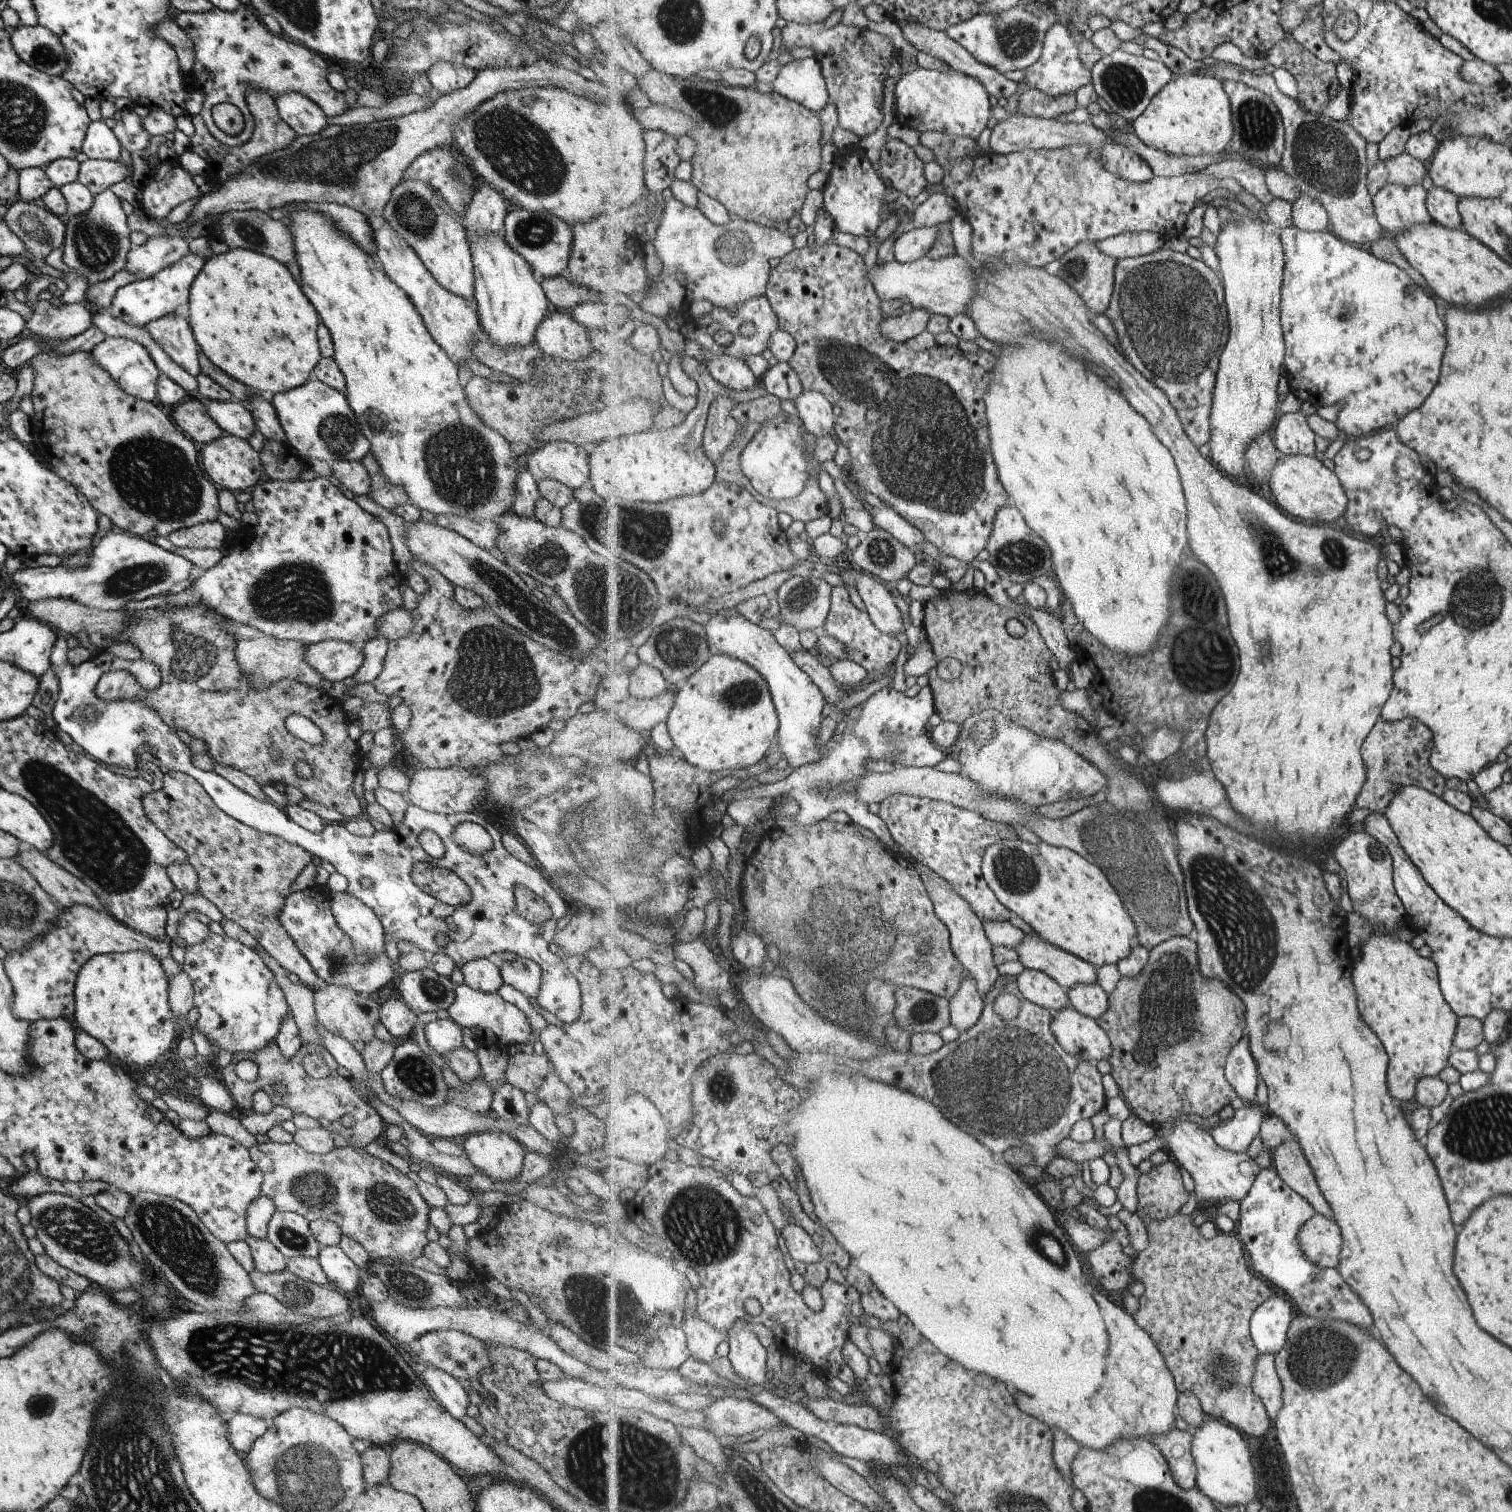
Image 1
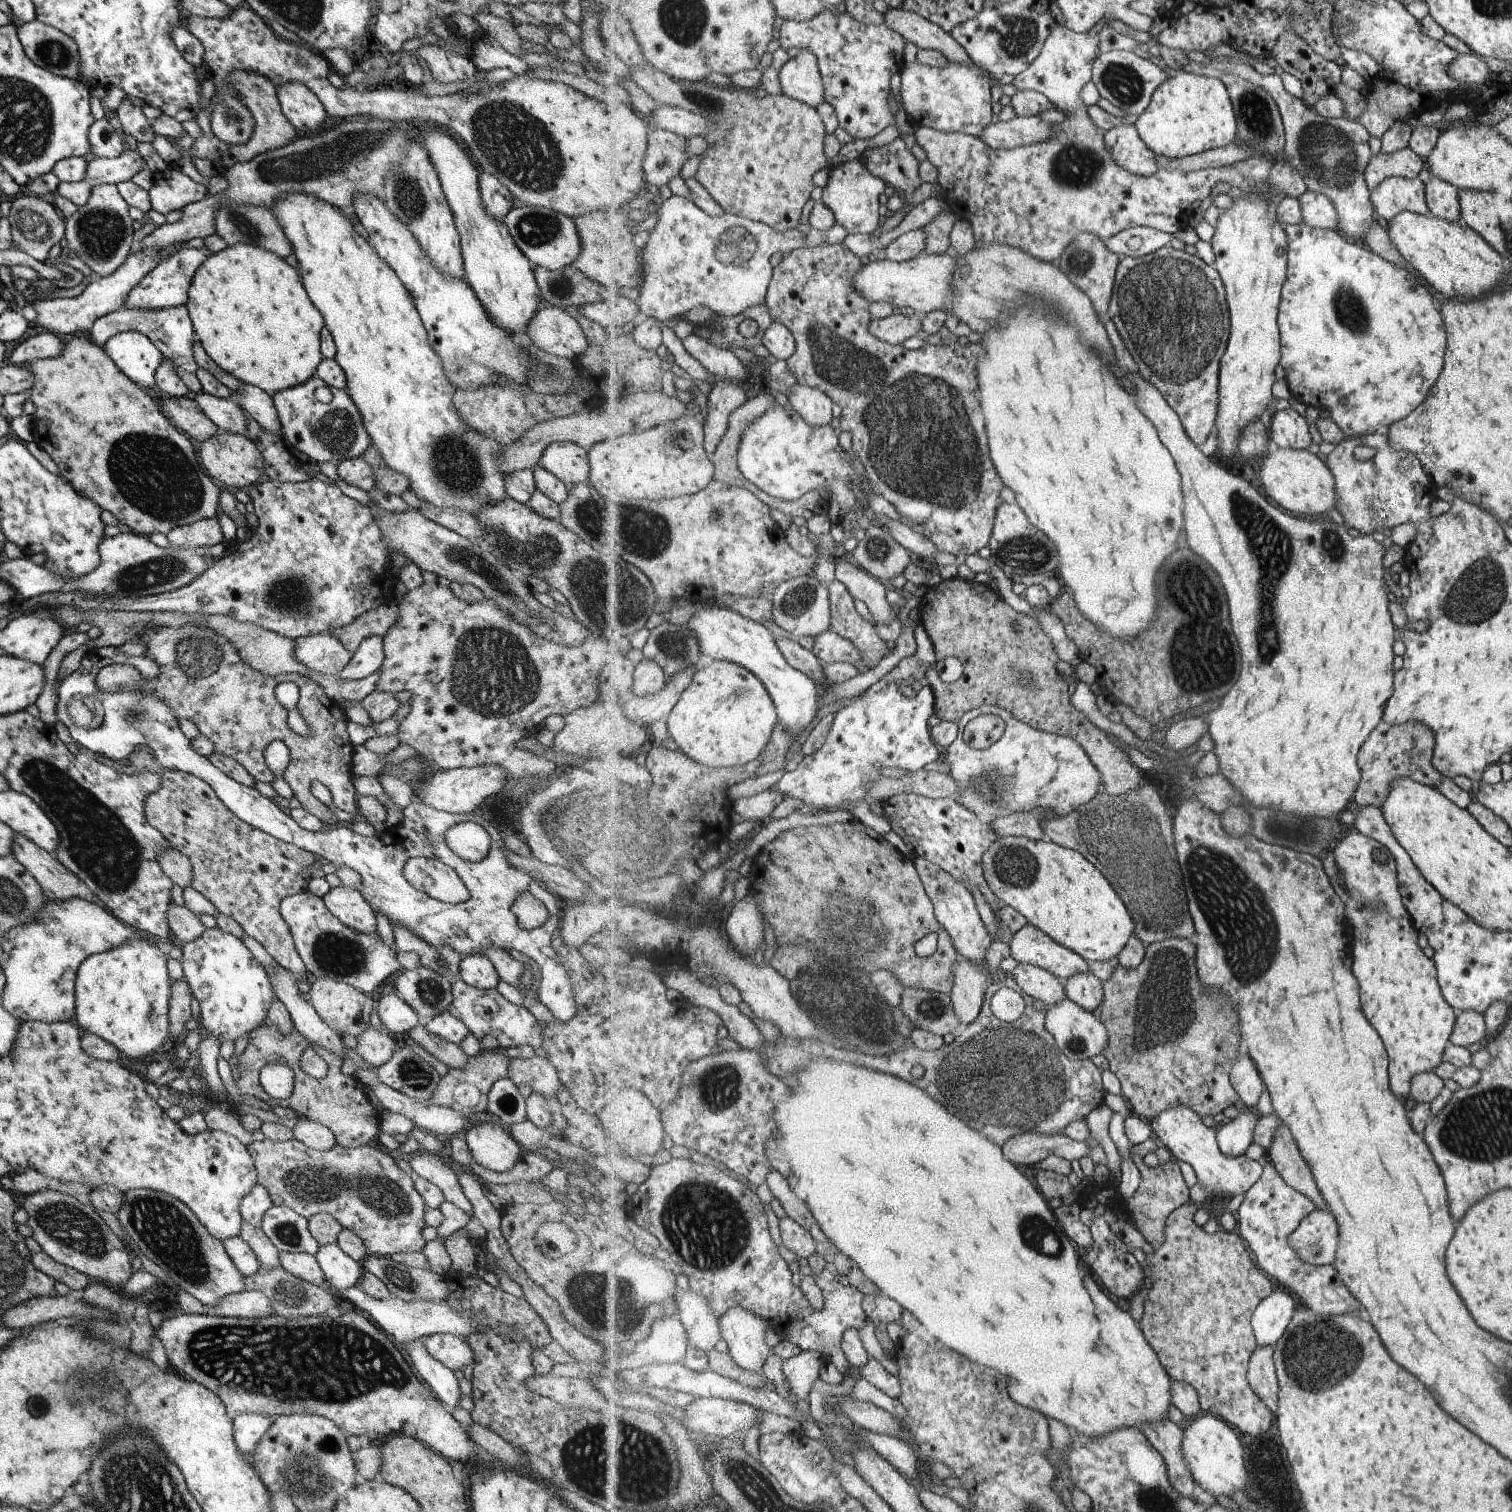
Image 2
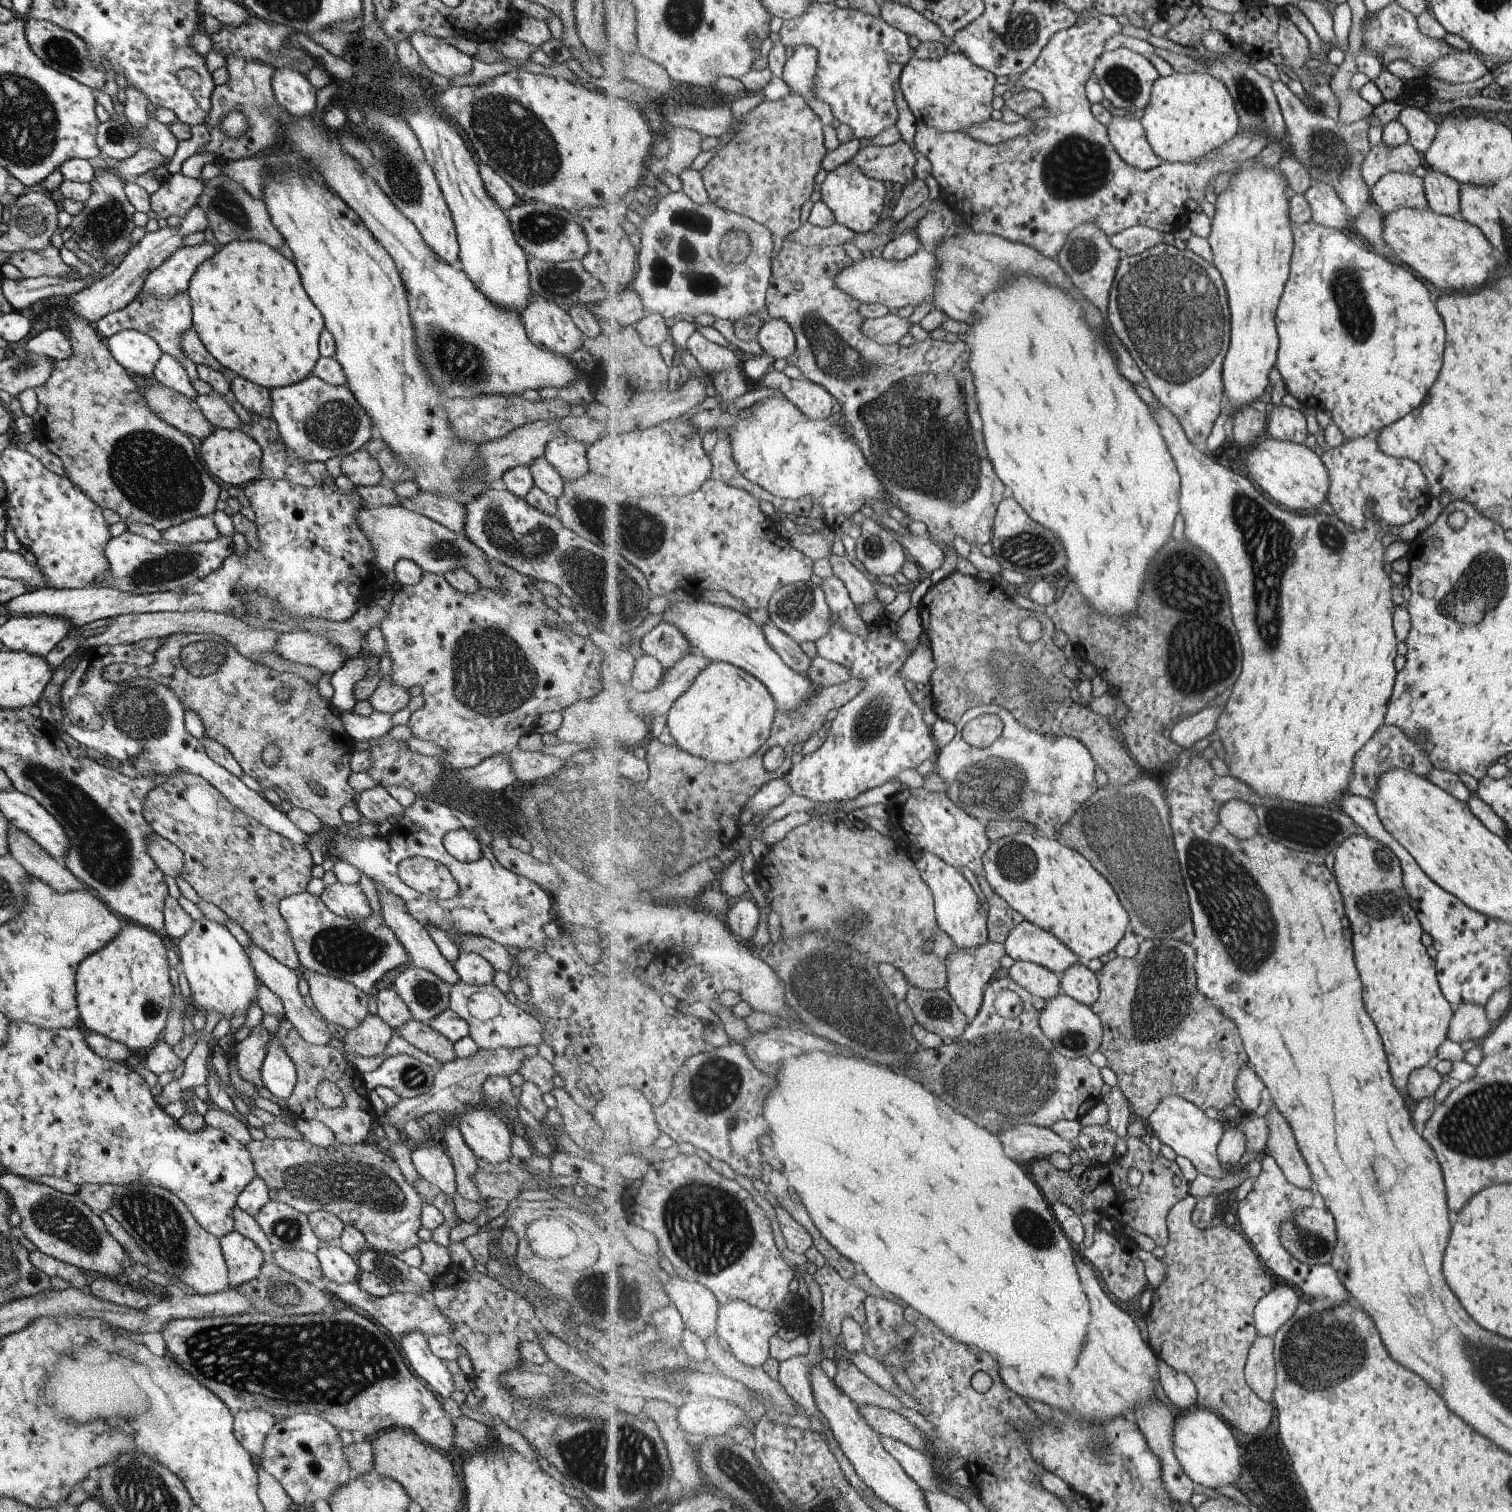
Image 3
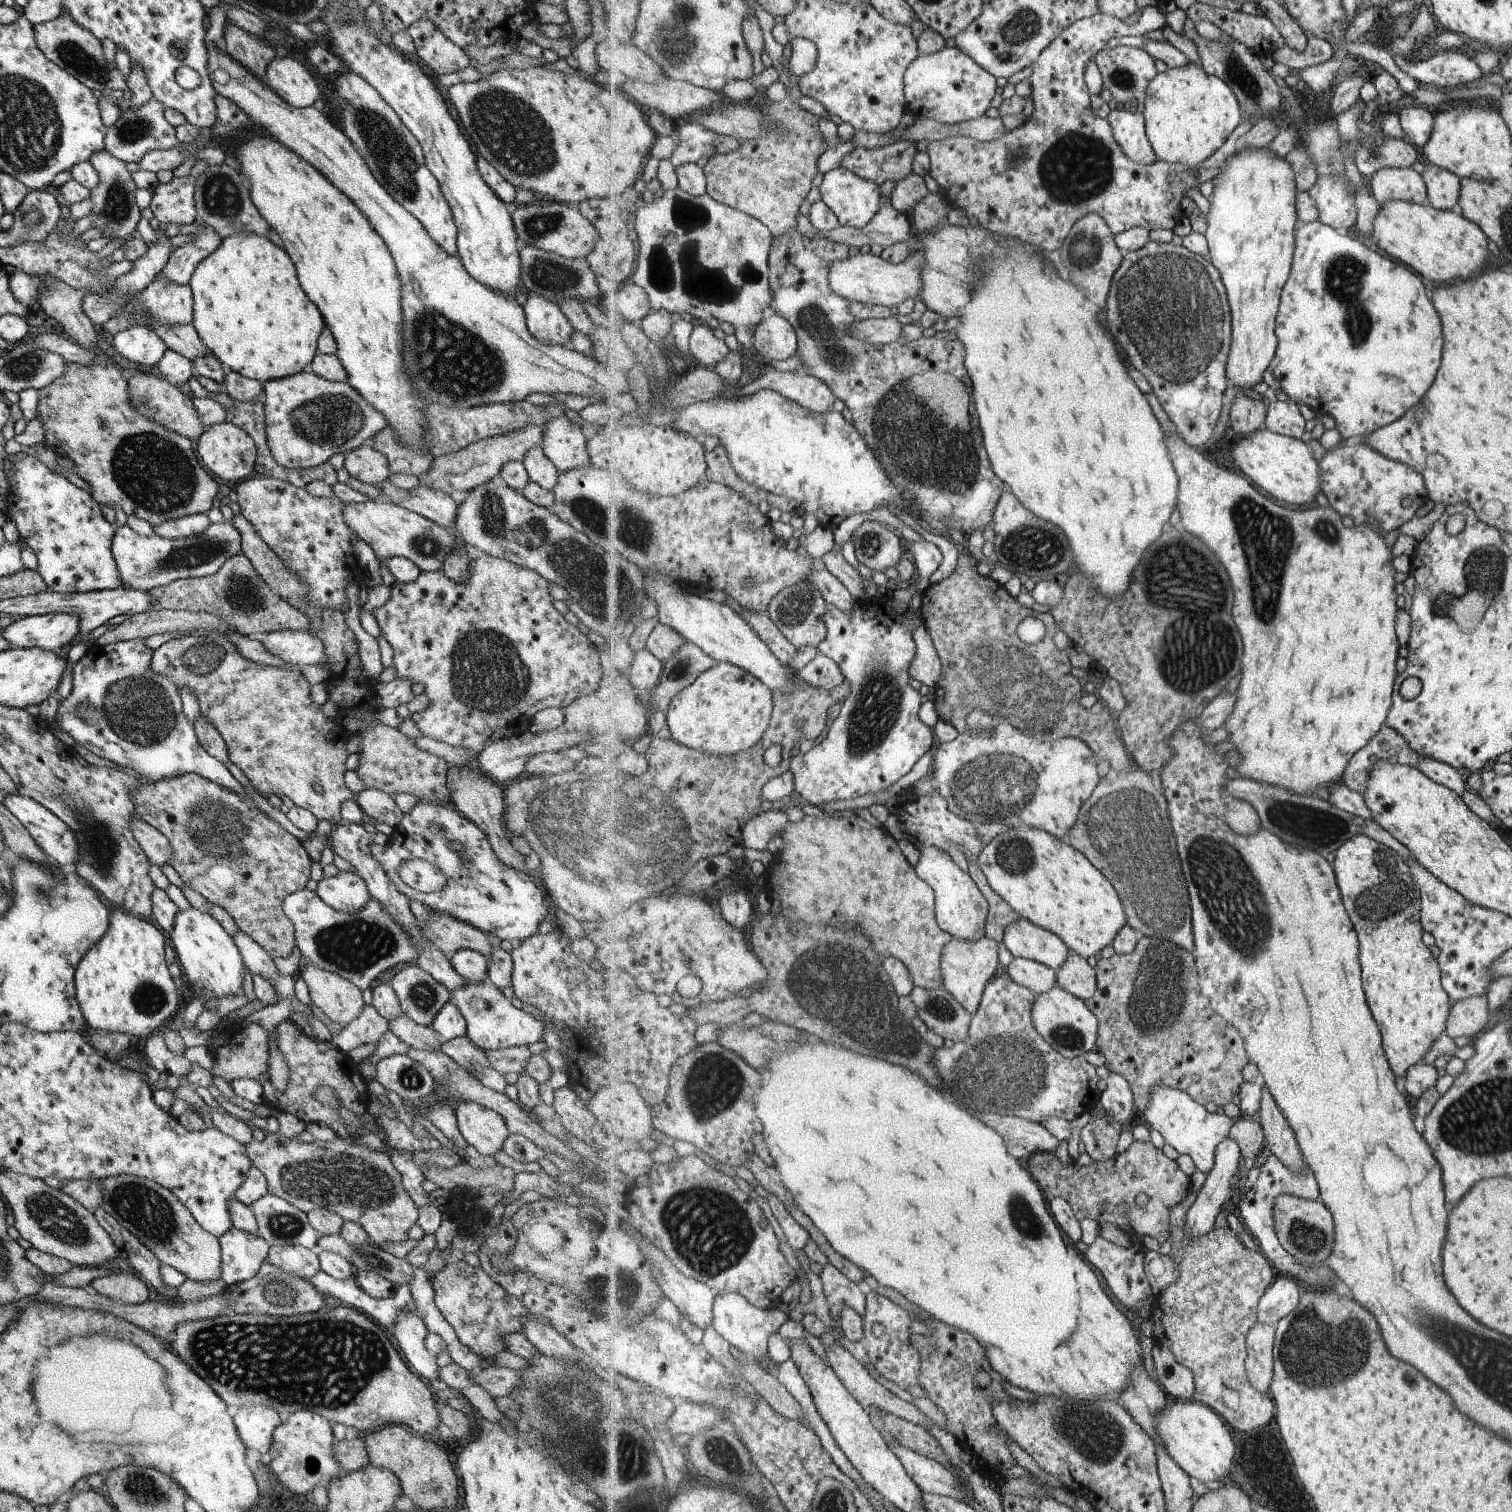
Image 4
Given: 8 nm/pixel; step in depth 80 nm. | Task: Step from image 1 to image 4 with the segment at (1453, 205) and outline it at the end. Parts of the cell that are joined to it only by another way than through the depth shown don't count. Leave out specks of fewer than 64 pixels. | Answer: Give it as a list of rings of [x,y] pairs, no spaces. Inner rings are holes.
[[[1431,162],[1424,167],[1422,175],[1428,188],[1427,201],[1436,209],[1451,210],[1460,193],[1457,175]]]

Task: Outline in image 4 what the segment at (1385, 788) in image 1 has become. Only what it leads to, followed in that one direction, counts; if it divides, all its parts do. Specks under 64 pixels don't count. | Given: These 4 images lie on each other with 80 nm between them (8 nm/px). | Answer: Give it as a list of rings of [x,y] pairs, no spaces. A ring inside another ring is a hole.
[[[1383,725],[1383,728],[1364,746],[1354,757],[1351,757],[1343,775],[1343,782],[1354,791],[1364,793],[1366,791],[1372,768],[1381,761],[1401,763],[1404,765],[1418,766],[1421,755],[1411,748],[1408,740],[1396,728]]]

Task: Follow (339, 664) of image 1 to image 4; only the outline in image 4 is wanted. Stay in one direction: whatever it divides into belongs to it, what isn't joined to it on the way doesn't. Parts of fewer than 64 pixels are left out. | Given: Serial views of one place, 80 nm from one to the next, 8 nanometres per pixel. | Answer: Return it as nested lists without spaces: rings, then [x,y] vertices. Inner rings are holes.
[[[278,630],[255,634],[253,638],[260,641],[269,654],[278,656],[286,664],[319,666],[327,659],[322,642],[307,631]]]

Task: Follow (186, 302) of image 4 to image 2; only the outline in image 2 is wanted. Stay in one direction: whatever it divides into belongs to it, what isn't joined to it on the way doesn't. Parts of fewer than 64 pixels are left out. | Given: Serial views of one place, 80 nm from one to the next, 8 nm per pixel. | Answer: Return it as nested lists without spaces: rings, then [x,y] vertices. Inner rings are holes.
[[[185,305],[160,309],[121,307],[95,320],[85,337],[96,345],[102,345],[110,336],[121,331],[135,331],[144,334],[159,350],[163,358],[169,359],[177,369],[181,369],[183,372],[194,374],[198,369],[192,353],[192,342],[195,336]]]

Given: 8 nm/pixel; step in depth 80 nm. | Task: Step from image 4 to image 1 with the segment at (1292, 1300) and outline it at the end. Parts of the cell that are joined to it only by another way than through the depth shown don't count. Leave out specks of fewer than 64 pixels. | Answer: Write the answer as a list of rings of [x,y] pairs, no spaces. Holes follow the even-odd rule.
[[[1279,1291],[1259,1306],[1250,1320],[1250,1331],[1261,1353],[1276,1356],[1284,1348],[1295,1314],[1293,1302]]]

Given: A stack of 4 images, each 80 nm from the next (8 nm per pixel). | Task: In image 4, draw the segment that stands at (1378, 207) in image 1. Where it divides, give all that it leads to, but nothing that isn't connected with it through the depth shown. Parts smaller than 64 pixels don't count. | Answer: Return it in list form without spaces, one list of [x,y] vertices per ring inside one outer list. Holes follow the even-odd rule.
[[[1412,167],[1384,168],[1367,181],[1375,198],[1382,206],[1386,202],[1394,200],[1419,204],[1428,202],[1428,188],[1424,176],[1417,170],[1413,170]]]

